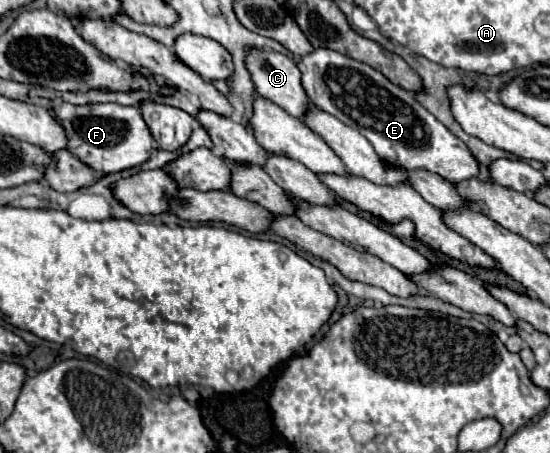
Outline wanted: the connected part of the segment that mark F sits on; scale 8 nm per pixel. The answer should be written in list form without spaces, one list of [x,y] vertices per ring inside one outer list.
[[[61,104],[53,110],[57,120],[63,124],[69,144],[67,148],[85,164],[89,164],[99,174],[111,174],[129,170],[149,160],[153,152],[153,136],[147,128],[141,112],[133,106],[119,104]]]

